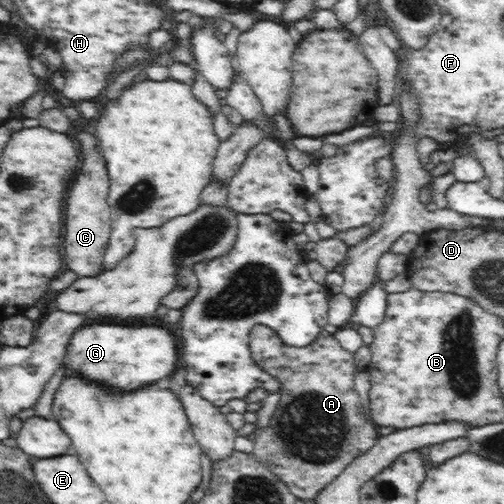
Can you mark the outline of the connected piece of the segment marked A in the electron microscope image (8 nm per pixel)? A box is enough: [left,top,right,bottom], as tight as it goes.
[249,325,379,500]

